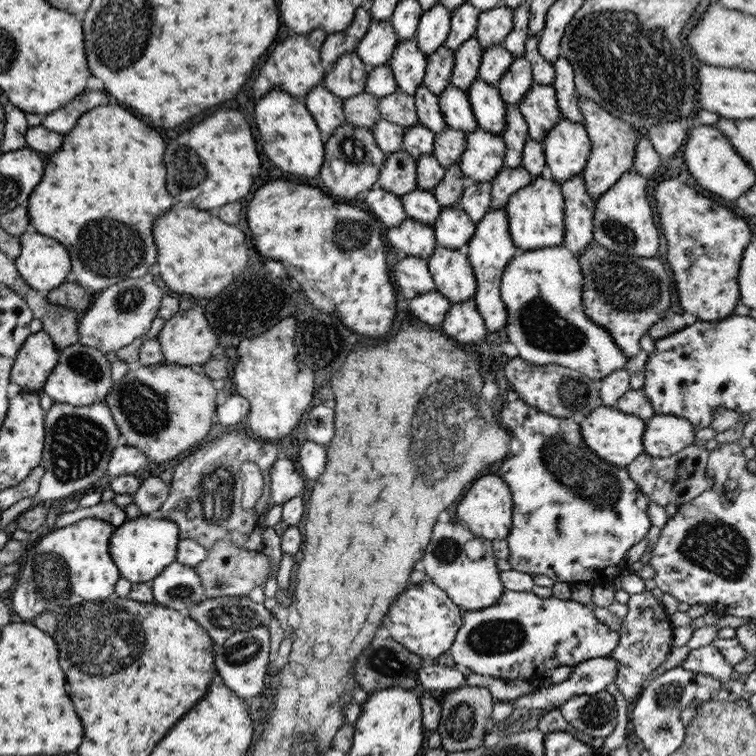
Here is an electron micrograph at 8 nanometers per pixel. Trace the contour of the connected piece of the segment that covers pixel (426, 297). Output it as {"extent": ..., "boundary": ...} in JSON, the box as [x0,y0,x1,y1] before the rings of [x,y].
{"extent":[408,292,450,326],"boundary":[[[423,292],[408,301],[411,314],[427,326],[441,326],[445,312],[449,310],[450,302],[441,296],[439,292]]]}

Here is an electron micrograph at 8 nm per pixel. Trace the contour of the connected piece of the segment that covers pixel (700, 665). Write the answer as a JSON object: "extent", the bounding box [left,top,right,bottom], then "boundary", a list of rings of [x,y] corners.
{"extent":[681,643,737,684],"boundary":[[[711,643],[701,648],[690,650],[687,657],[681,662],[681,668],[684,670],[703,676],[711,676],[719,680],[720,683],[729,684],[729,681],[737,676],[733,668],[725,663],[721,651],[712,646]]]}

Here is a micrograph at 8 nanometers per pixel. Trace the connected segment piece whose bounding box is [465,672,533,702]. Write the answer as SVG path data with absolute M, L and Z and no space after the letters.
M469 672L465 676L466 686L485 686L489 688L491 698L496 701L512 702L519 696L525 696L533 689L533 683L525 680L508 681L490 676L481 676Z

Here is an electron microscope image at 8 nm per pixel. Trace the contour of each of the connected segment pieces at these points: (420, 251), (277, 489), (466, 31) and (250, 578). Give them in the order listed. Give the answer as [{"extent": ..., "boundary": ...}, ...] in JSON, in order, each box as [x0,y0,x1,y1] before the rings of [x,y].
[{"extent":[383,218,437,260],"boundary":[[[405,218],[403,222],[399,222],[399,226],[386,228],[383,235],[386,241],[395,250],[401,250],[405,257],[427,260],[437,245],[432,227],[411,218]]]},{"extent":[269,456,303,504],"boundary":[[[279,456],[269,468],[269,494],[273,504],[283,504],[289,498],[301,494],[303,479],[295,470],[292,460]]]},{"extent":[444,1,479,53],"boundary":[[[467,1],[463,2],[459,8],[452,10],[449,18],[449,32],[444,42],[452,53],[465,42],[465,39],[474,36],[477,16],[479,16],[479,11]]]},{"extent":[193,540,271,598],"boundary":[[[217,540],[211,548],[205,548],[205,558],[193,566],[199,575],[204,596],[209,598],[247,596],[254,586],[263,586],[271,570],[271,561],[261,549],[243,550],[231,544],[229,540]]]}]

